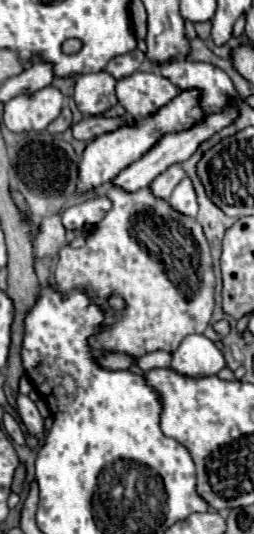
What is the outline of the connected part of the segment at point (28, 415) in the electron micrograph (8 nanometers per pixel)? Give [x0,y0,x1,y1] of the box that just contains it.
[18,396,44,440]

